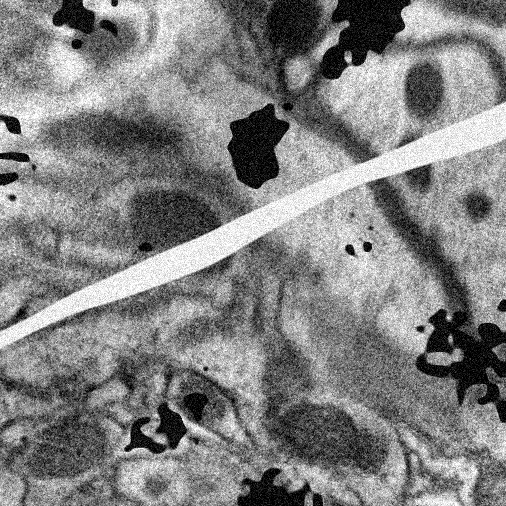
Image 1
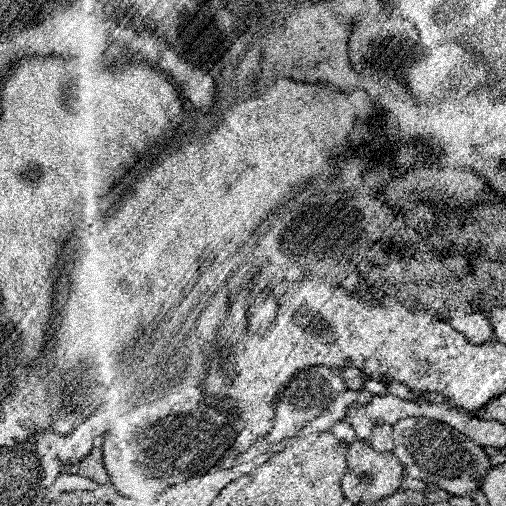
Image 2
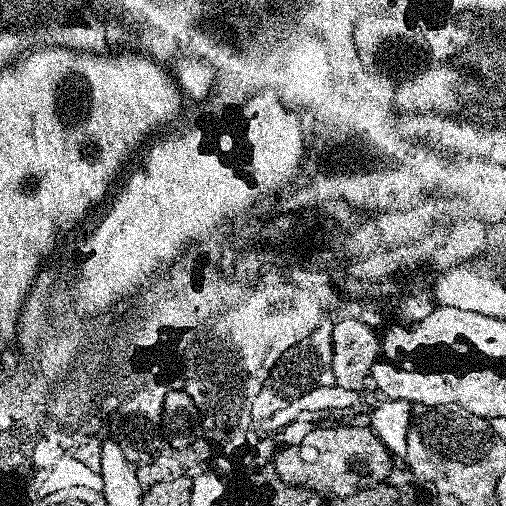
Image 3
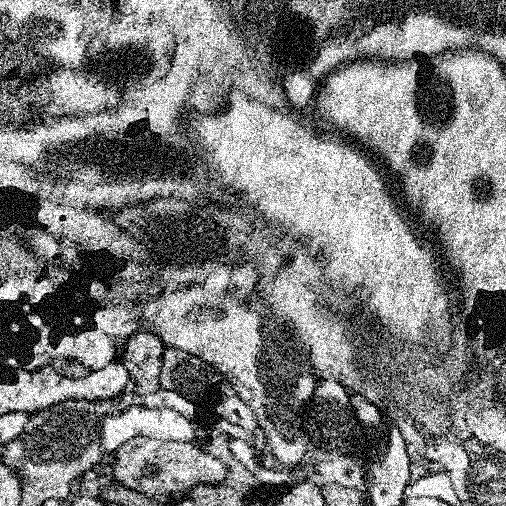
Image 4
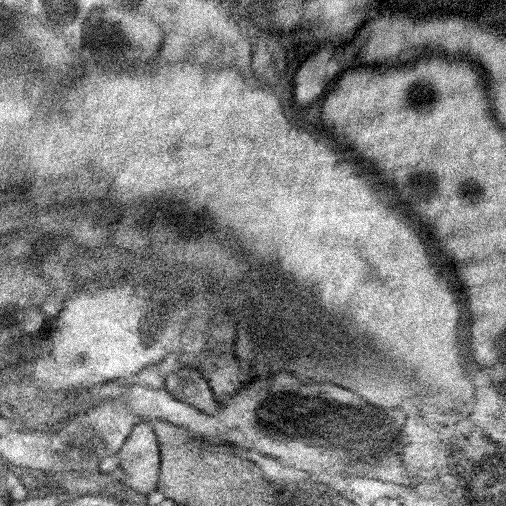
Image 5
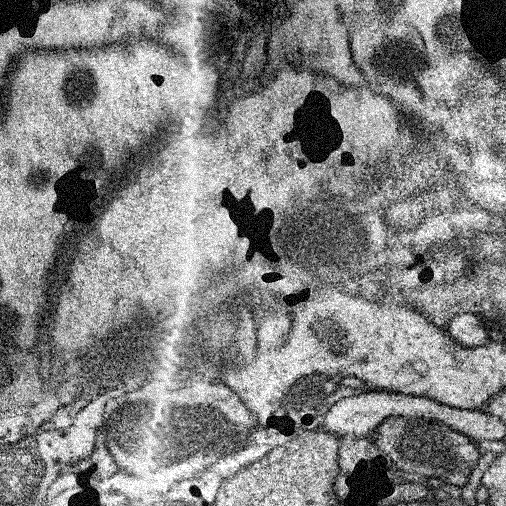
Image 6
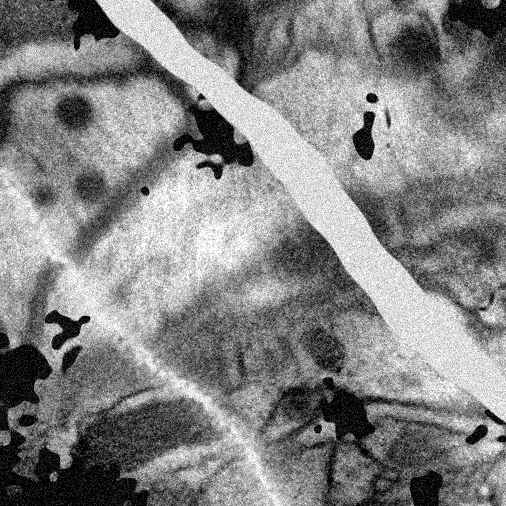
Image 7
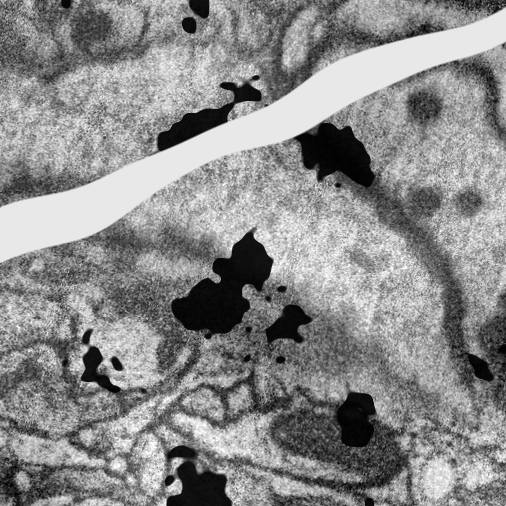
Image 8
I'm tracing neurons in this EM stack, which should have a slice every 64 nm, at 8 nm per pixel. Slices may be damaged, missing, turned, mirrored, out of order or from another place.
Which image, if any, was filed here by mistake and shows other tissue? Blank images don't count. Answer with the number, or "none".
none

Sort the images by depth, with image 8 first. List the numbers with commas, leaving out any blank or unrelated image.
8, 5, 7, 6, 2, 1, 4, 3

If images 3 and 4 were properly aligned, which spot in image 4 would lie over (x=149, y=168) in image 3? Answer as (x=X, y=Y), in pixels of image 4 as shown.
(x=359, y=172)

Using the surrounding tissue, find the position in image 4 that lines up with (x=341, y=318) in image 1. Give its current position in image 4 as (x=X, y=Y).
(x=334, y=299)

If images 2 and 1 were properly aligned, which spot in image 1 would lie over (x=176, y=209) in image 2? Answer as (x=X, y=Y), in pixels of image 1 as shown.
(x=337, y=216)

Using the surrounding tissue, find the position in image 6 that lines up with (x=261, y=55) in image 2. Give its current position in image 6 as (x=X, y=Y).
(x=266, y=49)

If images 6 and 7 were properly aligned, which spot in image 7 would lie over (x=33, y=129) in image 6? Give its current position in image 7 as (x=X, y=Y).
(x=31, y=153)

